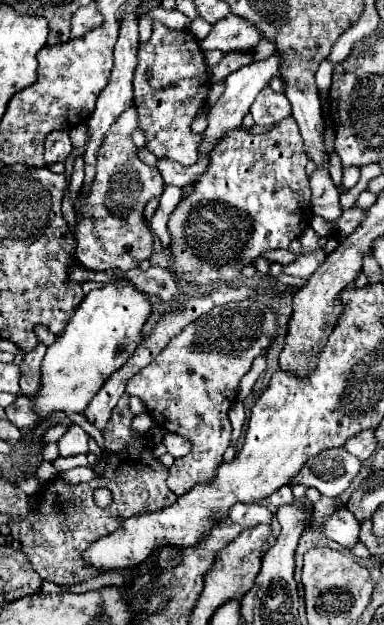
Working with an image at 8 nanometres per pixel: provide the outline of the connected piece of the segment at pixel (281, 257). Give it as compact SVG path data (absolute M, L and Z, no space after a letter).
M286 249L286 251L272 251L272 253L266 253L264 257L266 257L266 259L270 259L270 261L276 261L276 263L288 265L288 263L296 261L298 253L294 253L294 251L290 251L290 249Z

